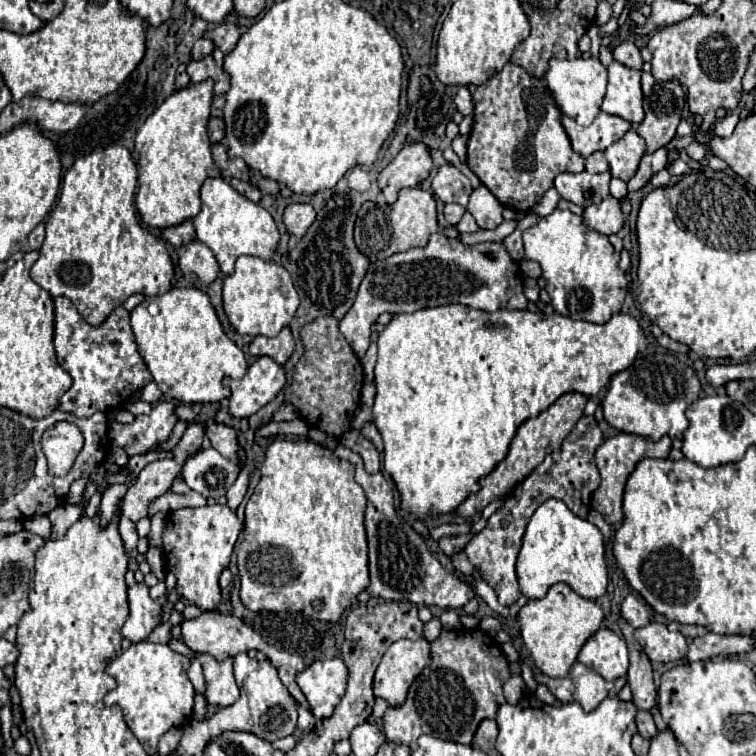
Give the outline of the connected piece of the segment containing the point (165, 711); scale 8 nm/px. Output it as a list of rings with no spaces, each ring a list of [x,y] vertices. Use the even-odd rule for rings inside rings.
[[[148,640],[132,644],[106,666],[106,672],[118,680],[118,686],[104,696],[104,704],[118,704],[122,708],[128,728],[148,754],[156,754],[156,744],[162,734],[172,726],[188,724],[192,718],[196,692],[186,676],[188,666],[190,660],[176,654],[168,644],[154,644]]]

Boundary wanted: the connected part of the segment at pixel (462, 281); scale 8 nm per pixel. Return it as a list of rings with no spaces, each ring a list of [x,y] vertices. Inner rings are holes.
[[[436,232],[424,248],[410,248],[406,252],[392,254],[390,258],[378,260],[368,268],[352,308],[340,320],[340,332],[356,356],[364,358],[371,342],[372,324],[384,312],[402,314],[444,304],[466,304],[484,312],[496,312],[500,308],[526,310],[528,300],[522,292],[522,278],[518,274],[518,264],[506,256],[500,242],[462,246],[460,240]],[[490,252],[494,254],[492,260],[488,258]]]

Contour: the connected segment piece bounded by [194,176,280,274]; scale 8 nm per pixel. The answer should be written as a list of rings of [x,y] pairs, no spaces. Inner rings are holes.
[[[222,176],[208,178],[202,184],[200,198],[202,198],[202,210],[194,218],[196,238],[214,252],[214,256],[220,264],[220,270],[224,274],[234,272],[234,262],[240,254],[258,256],[262,260],[272,258],[272,254],[278,246],[280,234],[274,224],[274,218],[260,204],[250,202],[246,196],[242,196],[238,190],[234,190]]]

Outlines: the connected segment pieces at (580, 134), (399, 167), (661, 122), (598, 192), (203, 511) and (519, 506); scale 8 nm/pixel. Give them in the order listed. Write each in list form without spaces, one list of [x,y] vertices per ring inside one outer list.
[[[600,112],[590,126],[580,126],[574,118],[564,116],[562,126],[572,140],[572,148],[584,158],[588,158],[596,150],[606,150],[612,142],[622,138],[632,128],[628,120],[610,116],[606,112]]]
[[[420,142],[404,146],[398,156],[378,174],[378,186],[386,198],[386,204],[394,204],[402,188],[414,188],[422,184],[432,170],[432,158],[426,146]]]
[[[648,72],[642,74],[642,92],[646,116],[634,130],[646,140],[648,152],[656,152],[676,136],[686,94],[678,82],[658,82]]]
[[[580,172],[580,174],[558,174],[556,180],[556,190],[564,200],[570,200],[582,208],[592,206],[602,202],[608,192],[610,184],[610,172],[604,174],[590,174],[590,172]]]
[[[202,506],[202,508],[182,508],[170,512],[166,520],[166,528],[162,534],[162,554],[166,566],[172,574],[176,574],[178,584],[176,592],[184,596],[188,602],[196,604],[200,610],[214,610],[220,602],[220,586],[218,578],[222,570],[228,568],[236,538],[242,530],[242,524],[234,510],[228,506]]]
[[[582,416],[578,420],[578,424],[574,426],[574,430],[562,442],[560,450],[548,454],[544,458],[544,462],[506,496],[504,506],[502,506],[502,512],[506,512],[506,514],[500,514],[496,510],[488,518],[486,528],[482,532],[474,534],[470,538],[470,542],[466,544],[468,560],[482,572],[482,578],[494,588],[498,602],[502,606],[512,606],[520,596],[520,586],[518,586],[514,564],[516,564],[516,558],[518,558],[518,552],[522,546],[522,536],[524,536],[526,524],[528,524],[530,516],[534,514],[534,510],[542,502],[546,502],[550,498],[558,498],[558,500],[566,502],[566,506],[570,506],[570,510],[574,514],[578,514],[580,518],[586,518],[586,514],[590,510],[592,492],[600,484],[598,466],[594,460],[594,452],[600,444],[602,444],[602,430],[598,428],[596,420],[592,416]]]

